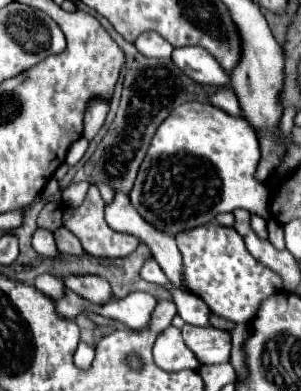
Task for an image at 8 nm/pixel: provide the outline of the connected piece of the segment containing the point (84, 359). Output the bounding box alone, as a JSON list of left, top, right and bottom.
[75,343,95,371]

